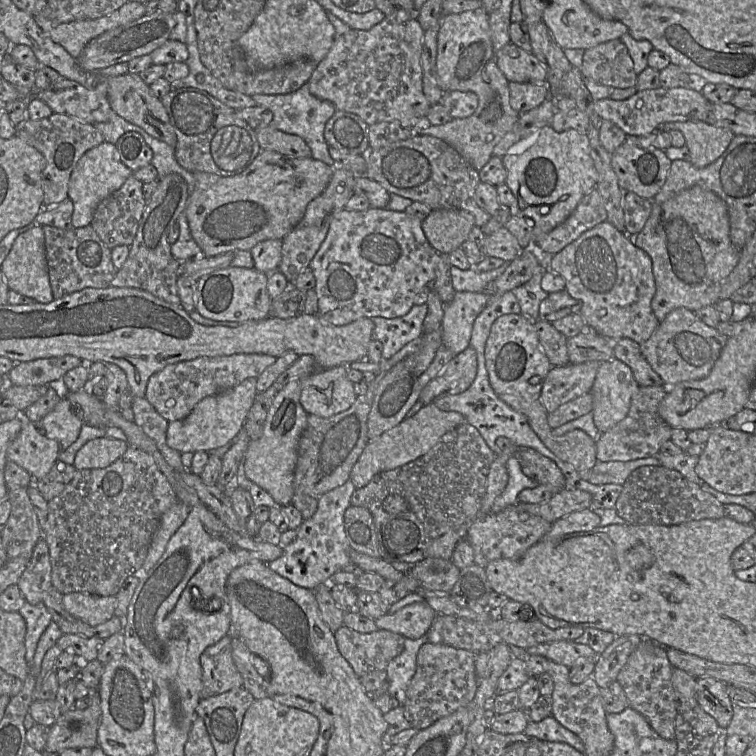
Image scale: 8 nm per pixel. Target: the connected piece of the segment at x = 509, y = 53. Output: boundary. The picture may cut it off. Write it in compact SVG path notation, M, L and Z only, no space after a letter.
M511 42L495 54L495 61L509 82L546 83L547 81L546 69L535 55Z

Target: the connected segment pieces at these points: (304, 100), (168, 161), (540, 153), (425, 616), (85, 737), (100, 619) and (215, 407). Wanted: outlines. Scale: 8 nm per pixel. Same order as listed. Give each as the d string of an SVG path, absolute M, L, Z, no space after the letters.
M304 84L298 90L288 94L255 94L251 96L258 106L269 109L273 114L270 125L274 128L301 137L311 149L311 157L336 168L336 162L329 154L329 144L324 138L324 129L327 121L337 110L333 103L322 100L312 95L308 84Z
M139 126L137 133L143 137L147 145L153 151L151 165L156 168L158 172L158 179L161 179L171 173L179 174L188 184L189 194L191 194L195 185L195 177L193 173L185 170L177 162L174 147L151 136Z
M549 125L544 126L511 148L509 153L502 157L502 161L507 170L505 184L517 200L517 216L531 224L534 242L540 235L550 232L564 222L582 198L597 187L598 174L590 155L589 137L575 129L557 132Z
M424 601L413 603L394 614L387 614L374 621L381 630L389 630L416 640L429 632L436 616L437 613Z
M90 689L89 695L82 699L89 702L87 708L62 712L56 722L48 727L44 753L58 753L65 748L97 747L97 735L101 719L100 697L97 689Z
M82 592L64 594L63 606L69 614L90 625L102 624L115 616L116 596Z
M247 378L233 388L203 398L186 418L169 422L167 445L180 453L194 453L209 452L231 443L243 428L258 395L256 383L257 378Z

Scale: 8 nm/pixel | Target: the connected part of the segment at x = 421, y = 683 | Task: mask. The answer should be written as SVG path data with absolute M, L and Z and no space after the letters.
M427 642L420 647L417 654L416 671L407 688L406 701L403 705L405 718L413 727L424 730L459 708L466 707L472 701L478 686L475 672L476 656L474 652L443 644Z

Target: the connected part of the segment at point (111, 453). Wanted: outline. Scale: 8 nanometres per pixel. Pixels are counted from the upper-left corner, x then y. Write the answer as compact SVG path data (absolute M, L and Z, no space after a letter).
M106 436L90 440L77 452L73 466L76 469L106 468L120 458L128 447L127 441Z

